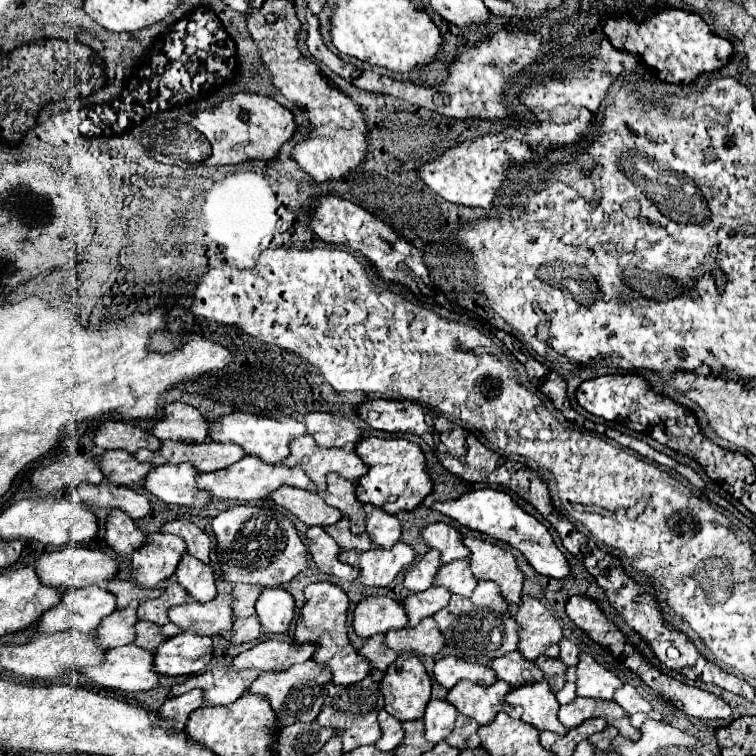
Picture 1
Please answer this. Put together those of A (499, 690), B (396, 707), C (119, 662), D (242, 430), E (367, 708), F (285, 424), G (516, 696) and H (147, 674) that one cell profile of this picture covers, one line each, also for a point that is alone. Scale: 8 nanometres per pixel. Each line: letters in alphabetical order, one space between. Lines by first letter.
A
B
C H
D F
E
G

